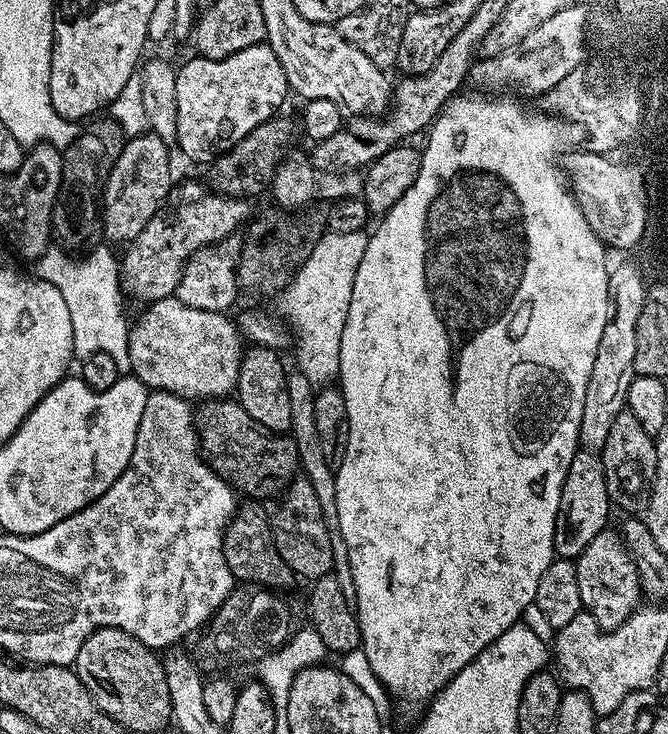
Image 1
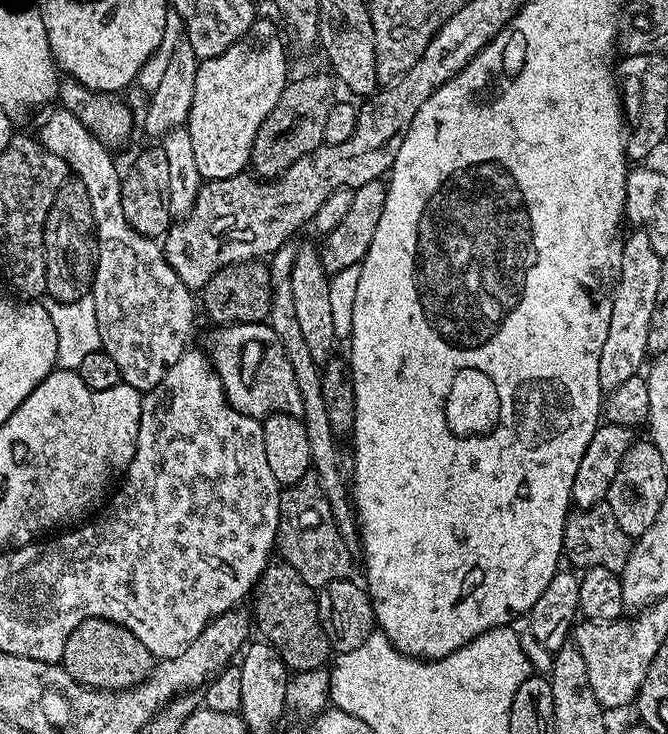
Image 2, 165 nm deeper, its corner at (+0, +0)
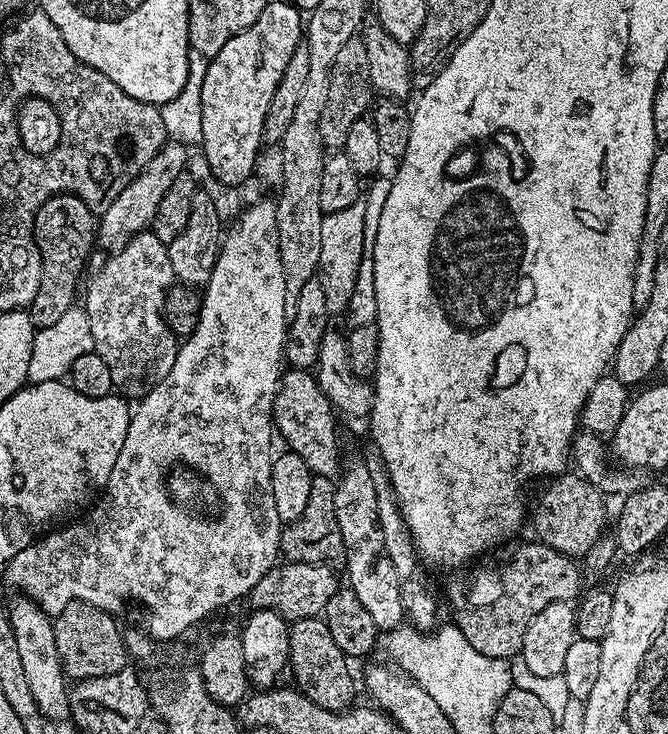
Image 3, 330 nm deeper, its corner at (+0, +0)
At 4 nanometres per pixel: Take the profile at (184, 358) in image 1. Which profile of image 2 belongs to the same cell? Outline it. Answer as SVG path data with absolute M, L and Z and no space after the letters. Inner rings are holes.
M268 322L226 324L211 330L207 351L218 378L224 384L226 398L230 406L238 410L238 414L246 414L259 421L273 416L275 412L302 416L301 391L298 390L294 369L286 358L282 342Z

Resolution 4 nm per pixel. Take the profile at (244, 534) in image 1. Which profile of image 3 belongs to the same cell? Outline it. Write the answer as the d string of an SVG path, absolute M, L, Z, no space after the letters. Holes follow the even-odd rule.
M311 616L305 620L295 621L288 629L288 637L290 638L290 650L288 651L288 663L290 665L290 676L294 681L295 687L303 692L305 696L309 696L314 702L318 702L318 706L322 706L331 712L342 712L353 707L352 699L356 696L356 688L358 692L358 680L352 677L352 668L349 657L344 655L342 650L338 650L338 645L334 643L334 638L330 638L330 630L324 624L320 616Z

